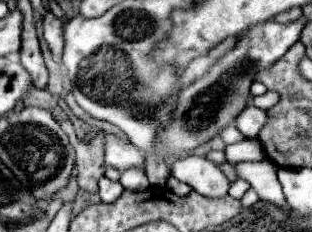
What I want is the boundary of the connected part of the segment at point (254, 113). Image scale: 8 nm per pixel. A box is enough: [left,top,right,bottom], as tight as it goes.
[236,105,266,139]

